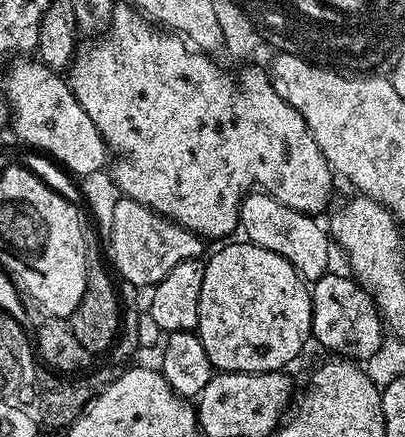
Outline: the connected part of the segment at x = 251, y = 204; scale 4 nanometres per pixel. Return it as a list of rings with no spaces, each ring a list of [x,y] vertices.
[[[252,191],[251,194],[243,198],[243,204],[239,210],[239,227],[244,231],[246,242],[255,243],[261,249],[269,249],[273,253],[277,253],[281,257],[285,257],[285,261],[289,261],[289,265],[293,265],[293,269],[308,284],[315,284],[322,275],[328,274],[331,263],[331,247],[332,240],[329,238],[328,232],[319,224],[318,218],[306,215],[303,211],[297,209],[289,209],[289,205],[281,205],[281,201],[277,201],[273,196],[267,195],[263,191]]]

